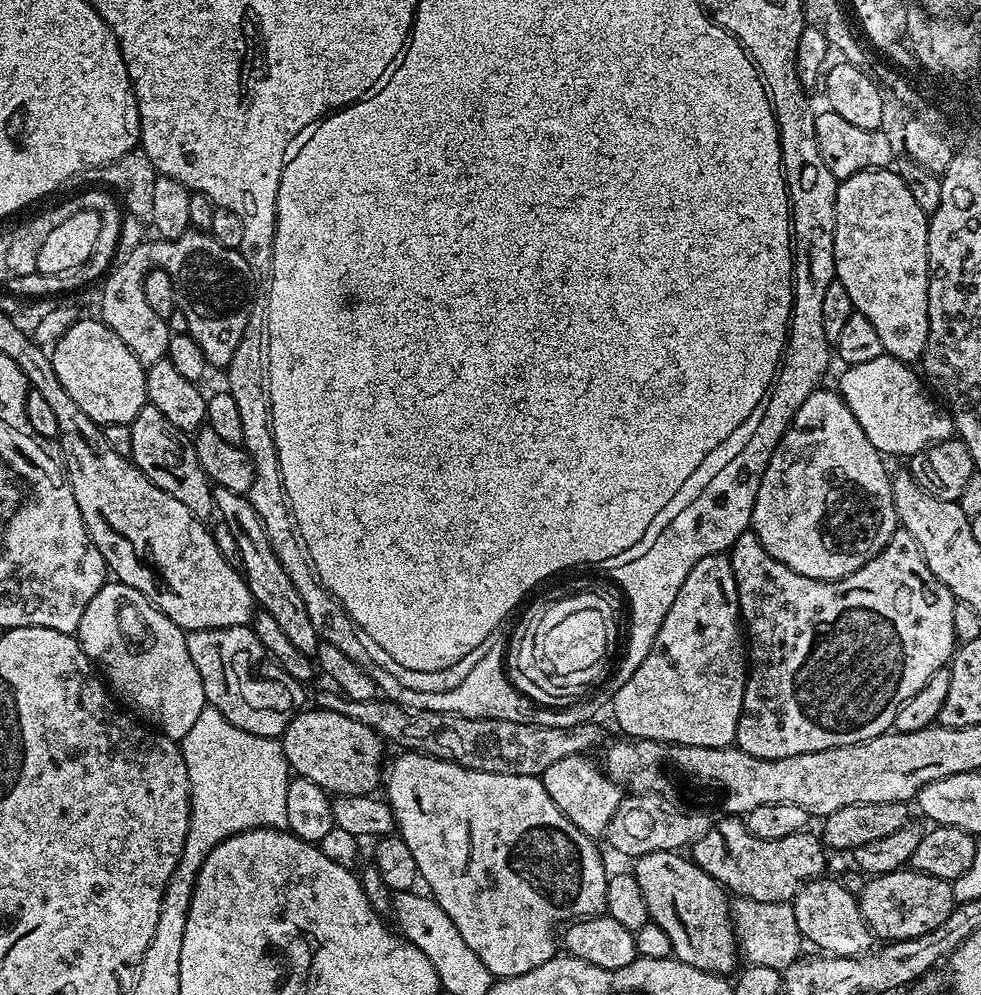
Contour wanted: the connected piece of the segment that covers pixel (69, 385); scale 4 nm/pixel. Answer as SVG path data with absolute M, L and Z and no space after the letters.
M77 319L75 324L62 334L62 338L51 349L54 374L58 374L58 382L62 382L62 390L70 394L74 402L95 424L131 425L138 410L148 403L146 390L146 368L134 358L134 354L104 325L103 320Z

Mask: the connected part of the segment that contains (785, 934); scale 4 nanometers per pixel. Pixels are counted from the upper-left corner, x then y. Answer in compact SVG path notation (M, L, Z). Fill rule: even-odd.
M743 898L733 899L730 904L732 935L735 947L748 959L749 965L784 970L801 955L802 937L794 918L791 903L754 902Z

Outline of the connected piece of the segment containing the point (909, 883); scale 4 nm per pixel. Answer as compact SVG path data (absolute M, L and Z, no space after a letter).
M901 870L865 881L864 889L858 892L861 918L868 924L873 937L884 942L918 938L934 930L934 926L942 926L942 922L950 918L954 907L951 883L930 874Z

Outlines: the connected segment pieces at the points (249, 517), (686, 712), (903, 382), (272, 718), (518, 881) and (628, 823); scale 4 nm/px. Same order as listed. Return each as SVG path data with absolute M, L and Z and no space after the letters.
M213 487L212 502L214 505L215 515L229 528L231 537L234 538L237 547L237 554L241 556L241 566L239 571L242 573L244 580L248 583L248 589L252 595L253 601L263 611L270 614L270 618L274 618L274 622L278 622L278 626L282 626L282 634L286 634L286 638L290 638L290 642L294 646L298 646L298 650L305 654L315 653L316 647L321 647L322 641L316 634L314 622L310 622L310 614L304 608L302 602L302 594L298 594L298 590L294 586L294 582L290 582L290 574L286 574L286 570L282 566L282 562L274 554L270 538L266 534L266 530L262 526L262 522L258 518L258 514L254 510L251 500L247 495L235 492L234 490L226 490L225 488Z
M727 555L707 556L697 560L690 574L682 577L680 589L654 638L652 648L646 658L636 669L612 692L612 716L621 728L623 735L638 740L657 740L663 744L685 744L686 746L706 746L707 748L726 748L735 741L738 718L744 701L744 678L746 675L746 656L742 651L742 621L740 618L740 603L736 593L736 583L732 573L732 561Z
M885 354L871 362L845 367L840 376L839 396L864 431L866 438L875 446L877 452L885 457L911 458L938 442L953 439L954 436L951 416L939 403L936 405L931 400L933 397L925 381L918 372L916 377L912 368L915 367Z
M251 627L207 628L189 632L187 638L190 658L202 674L205 701L250 734L283 737L293 716L301 711L305 689L269 656Z
M401 751L387 765L386 775L382 780L383 791L386 799L392 807L392 817L396 820L398 834L410 846L410 854L414 854L416 871L419 879L428 883L427 891L442 910L458 926L458 934L462 934L462 942L478 954L482 966L490 970L493 978L503 978L506 976L517 976L526 974L542 962L552 959L558 952L557 932L561 926L567 925L573 920L582 920L590 916L599 916L605 911L606 886L608 885L609 873L604 872L604 864L600 861L600 852L595 848L593 837L582 834L572 823L567 820L554 806L550 794L546 794L544 781L538 776L519 776L518 774L494 774L483 772L482 770L466 769L462 765L452 764L448 760L441 760L434 756L425 756L420 752Z
M644 792L641 796L625 795L621 799L618 810L614 810L608 822L606 841L614 851L629 858L672 854L695 844L698 838L702 838L702 834L706 834L709 826L710 819L706 813L680 812L674 801L664 796L655 796L652 792Z

